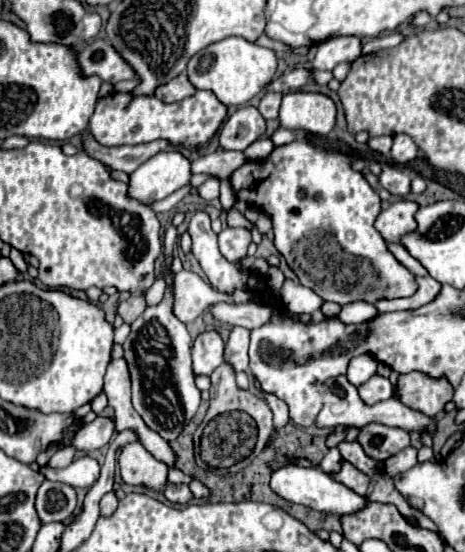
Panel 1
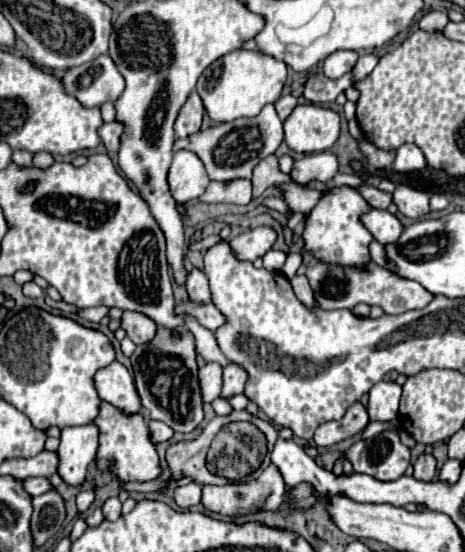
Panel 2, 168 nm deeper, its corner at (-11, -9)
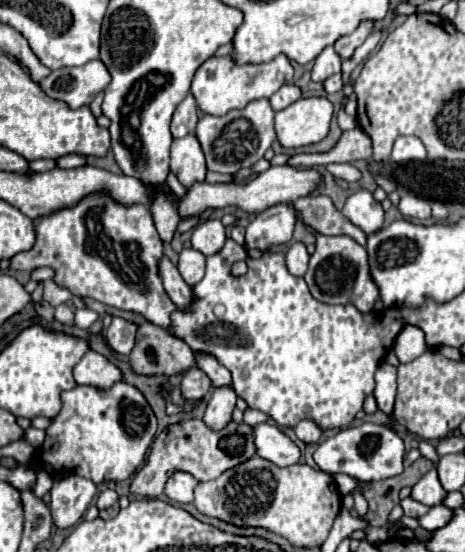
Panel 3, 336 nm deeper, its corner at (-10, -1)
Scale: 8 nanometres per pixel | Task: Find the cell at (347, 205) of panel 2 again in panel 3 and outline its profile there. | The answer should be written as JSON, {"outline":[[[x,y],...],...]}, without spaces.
{"outline":[[[305,196],[295,202],[295,208],[301,212],[301,218],[307,226],[323,236],[349,236],[361,246],[365,246],[367,236],[353,226],[333,204],[329,196]]]}

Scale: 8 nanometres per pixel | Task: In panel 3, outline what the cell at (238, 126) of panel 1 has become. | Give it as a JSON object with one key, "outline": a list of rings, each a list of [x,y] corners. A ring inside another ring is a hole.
{"outline":[[[265,98],[253,100],[245,108],[231,110],[225,116],[209,116],[209,114],[205,114],[199,120],[197,128],[195,128],[195,136],[199,138],[199,142],[203,146],[203,152],[205,152],[205,158],[207,158],[207,168],[213,170],[213,172],[233,174],[239,168],[251,166],[257,160],[261,160],[265,150],[275,140],[273,114],[275,112],[273,112],[269,100],[265,100]],[[223,132],[225,132],[225,140],[223,140]]]}

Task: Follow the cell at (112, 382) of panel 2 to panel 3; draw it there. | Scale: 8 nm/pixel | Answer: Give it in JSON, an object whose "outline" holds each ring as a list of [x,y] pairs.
{"outline":[[[89,350],[79,364],[73,368],[73,376],[77,384],[95,386],[95,388],[111,388],[115,382],[121,380],[121,372],[113,366],[105,356]]]}

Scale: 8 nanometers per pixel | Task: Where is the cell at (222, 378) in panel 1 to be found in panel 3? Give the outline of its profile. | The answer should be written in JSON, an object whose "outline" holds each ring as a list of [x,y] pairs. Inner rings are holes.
{"outline":[[[181,420],[177,424],[171,424],[169,428],[165,428],[159,436],[155,436],[151,448],[149,448],[149,456],[145,458],[145,466],[139,468],[129,484],[129,490],[133,496],[141,496],[141,498],[159,498],[163,494],[165,482],[167,478],[177,472],[189,472],[193,474],[199,482],[209,482],[215,480],[217,476],[221,476],[225,470],[237,466],[237,464],[253,457],[255,455],[255,446],[251,435],[251,426],[242,422],[237,424],[233,420],[229,423],[229,430],[225,432],[213,432],[205,426],[203,420]],[[232,434],[238,434],[246,439],[244,450],[241,455],[233,456],[231,452],[223,450],[219,446],[221,438]]]}

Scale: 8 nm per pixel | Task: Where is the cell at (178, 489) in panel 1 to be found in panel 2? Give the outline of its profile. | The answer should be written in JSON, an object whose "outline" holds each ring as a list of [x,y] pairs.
{"outline":[[[188,484],[188,486],[180,486],[174,490],[174,500],[184,510],[200,504],[200,498],[202,498],[202,486],[200,484]]]}

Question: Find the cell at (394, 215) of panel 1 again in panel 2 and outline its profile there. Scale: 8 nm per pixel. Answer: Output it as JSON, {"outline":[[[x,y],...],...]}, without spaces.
{"outline":[[[372,208],[362,216],[362,222],[380,244],[394,244],[400,238],[400,232],[404,232],[404,224],[388,210]]]}

